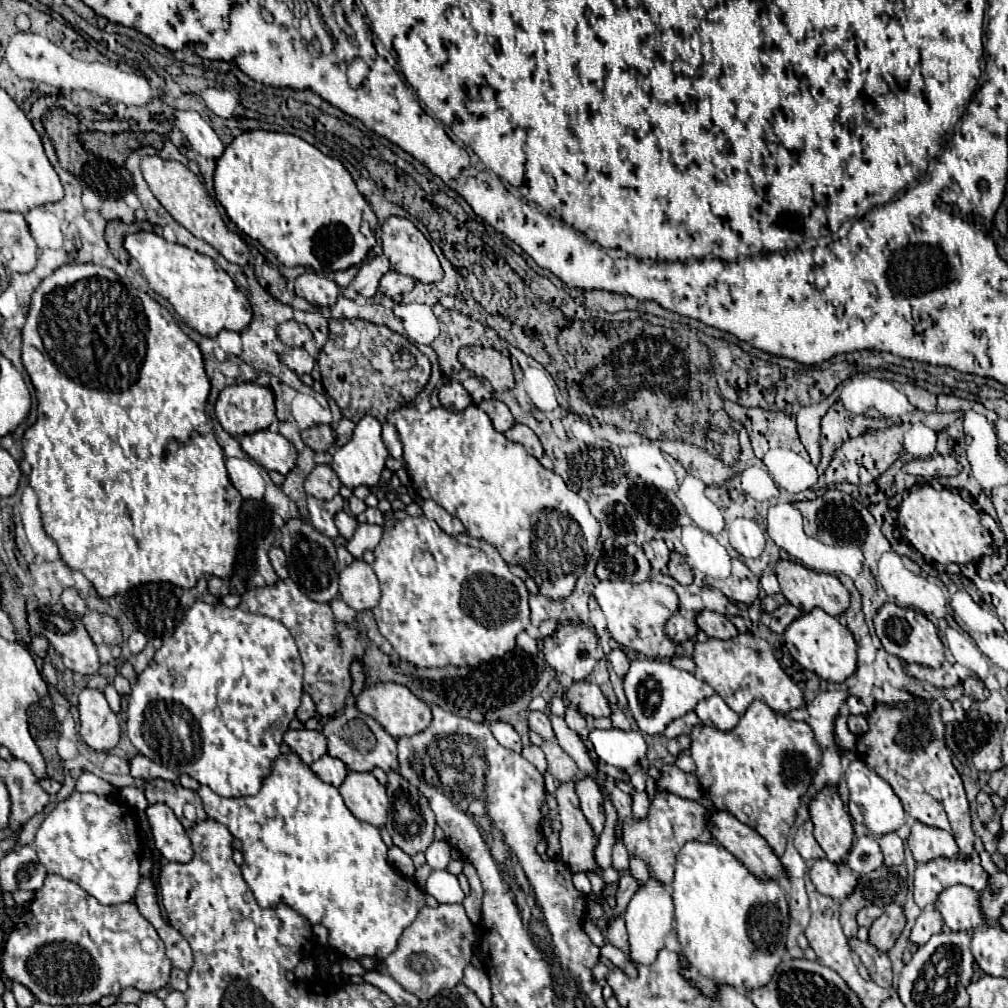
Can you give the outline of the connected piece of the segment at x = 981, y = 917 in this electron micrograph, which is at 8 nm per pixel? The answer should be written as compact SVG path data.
M959 884L943 890L943 894L939 894L937 906L945 926L953 932L973 932L977 928L993 926L993 922L985 918L981 894L969 886Z

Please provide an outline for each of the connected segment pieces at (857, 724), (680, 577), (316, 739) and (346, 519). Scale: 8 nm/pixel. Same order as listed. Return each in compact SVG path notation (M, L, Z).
M849 716L847 724L849 724L849 730L851 730L855 736L863 736L863 734L869 730L865 716Z
M671 552L671 558L669 558L669 576L673 576L679 584L691 584L693 582L691 566L677 552Z
M287 730L285 734L285 744L295 752L299 754L299 758L305 762L305 764L313 764L317 762L325 752L325 736L317 730Z
M337 512L335 514L335 526L339 528L339 532L341 532L341 536L343 538L351 538L353 534L355 534L355 530L357 530L357 526L359 526L359 522L355 520L355 516L351 516L351 514L347 514L347 512Z

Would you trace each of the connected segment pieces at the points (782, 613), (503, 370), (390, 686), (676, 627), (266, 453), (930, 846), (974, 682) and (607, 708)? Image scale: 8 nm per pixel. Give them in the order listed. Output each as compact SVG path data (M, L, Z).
M785 604L785 606L777 608L775 612L771 612L771 624L769 624L769 628L771 628L773 632L777 632L777 634L783 634L785 628L787 628L795 618L799 618L799 616L801 616L801 610L799 610L799 608L795 608L795 606L791 606L791 604Z
M465 346L459 350L459 362L471 374L487 380L495 392L507 392L515 388L511 360L495 348Z
M379 682L375 686L367 686L357 696L357 708L363 714L373 716L393 738L419 734L431 724L431 708L423 700L415 698L411 690L407 690L407 686L401 686L395 682Z
M677 614L677 616L671 616L671 620L667 622L665 630L667 630L667 636L669 636L675 644L681 644L681 642L685 642L685 640L689 640L689 638L695 638L695 634L699 632L695 620L687 620L687 618L679 616L679 614Z
M259 430L253 434L245 434L241 438L241 448L265 470L277 470L283 476L287 476L297 464L295 446L279 432Z
M915 822L911 826L907 844L917 864L925 864L935 858L955 858L959 854L959 848L951 834L939 828L923 826L921 822Z
M967 678L963 682L963 688L965 688L965 694L971 696L973 700L985 700L989 696L989 690L985 688L985 684L979 678Z
M573 682L567 690L567 696L573 706L577 706L579 712L589 714L593 718L611 718L611 704L607 696L599 690L599 686L589 682Z

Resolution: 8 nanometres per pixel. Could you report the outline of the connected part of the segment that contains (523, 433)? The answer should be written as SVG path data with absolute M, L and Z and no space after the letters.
M513 424L507 432L505 432L505 438L511 440L511 442L519 442L523 444L523 448L527 450L527 454L535 456L535 458L541 458L543 456L543 446L537 438L537 434L525 426L525 424Z

